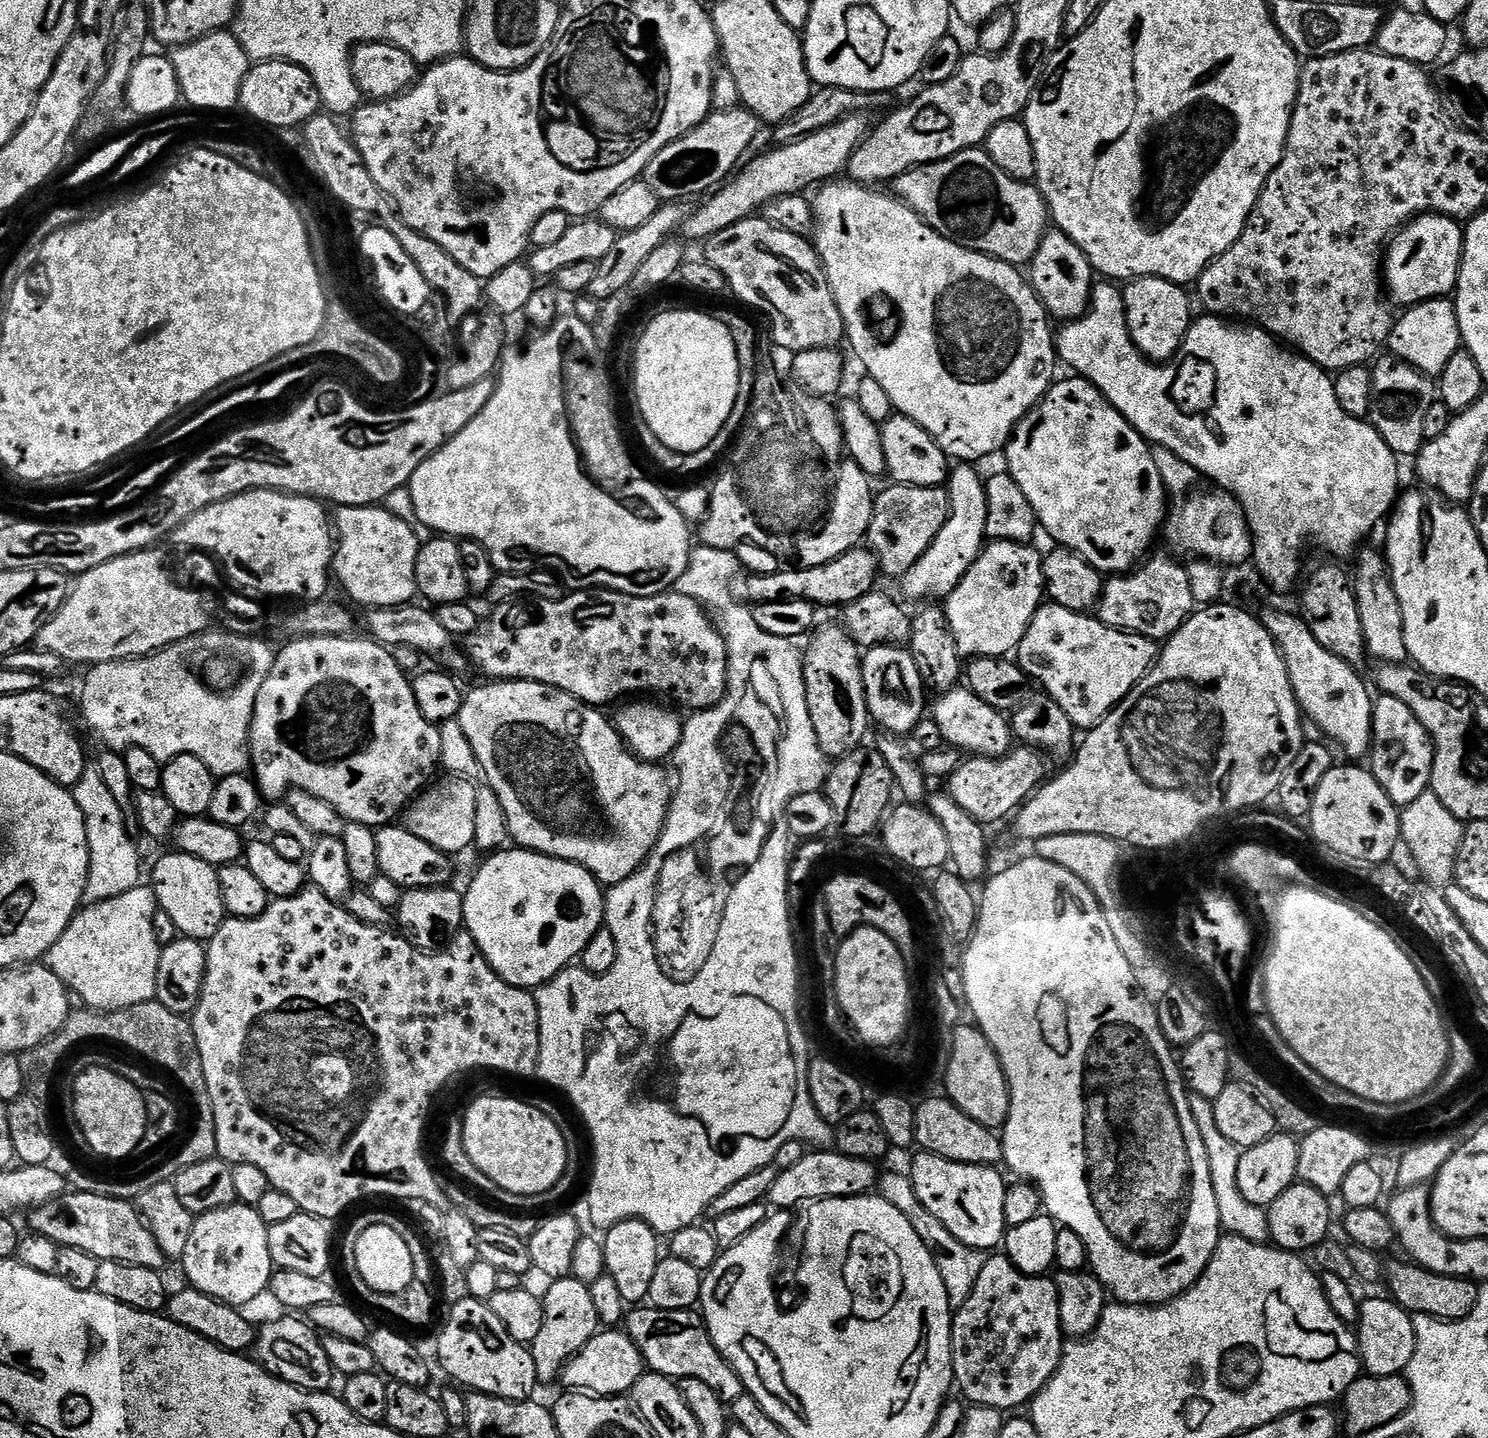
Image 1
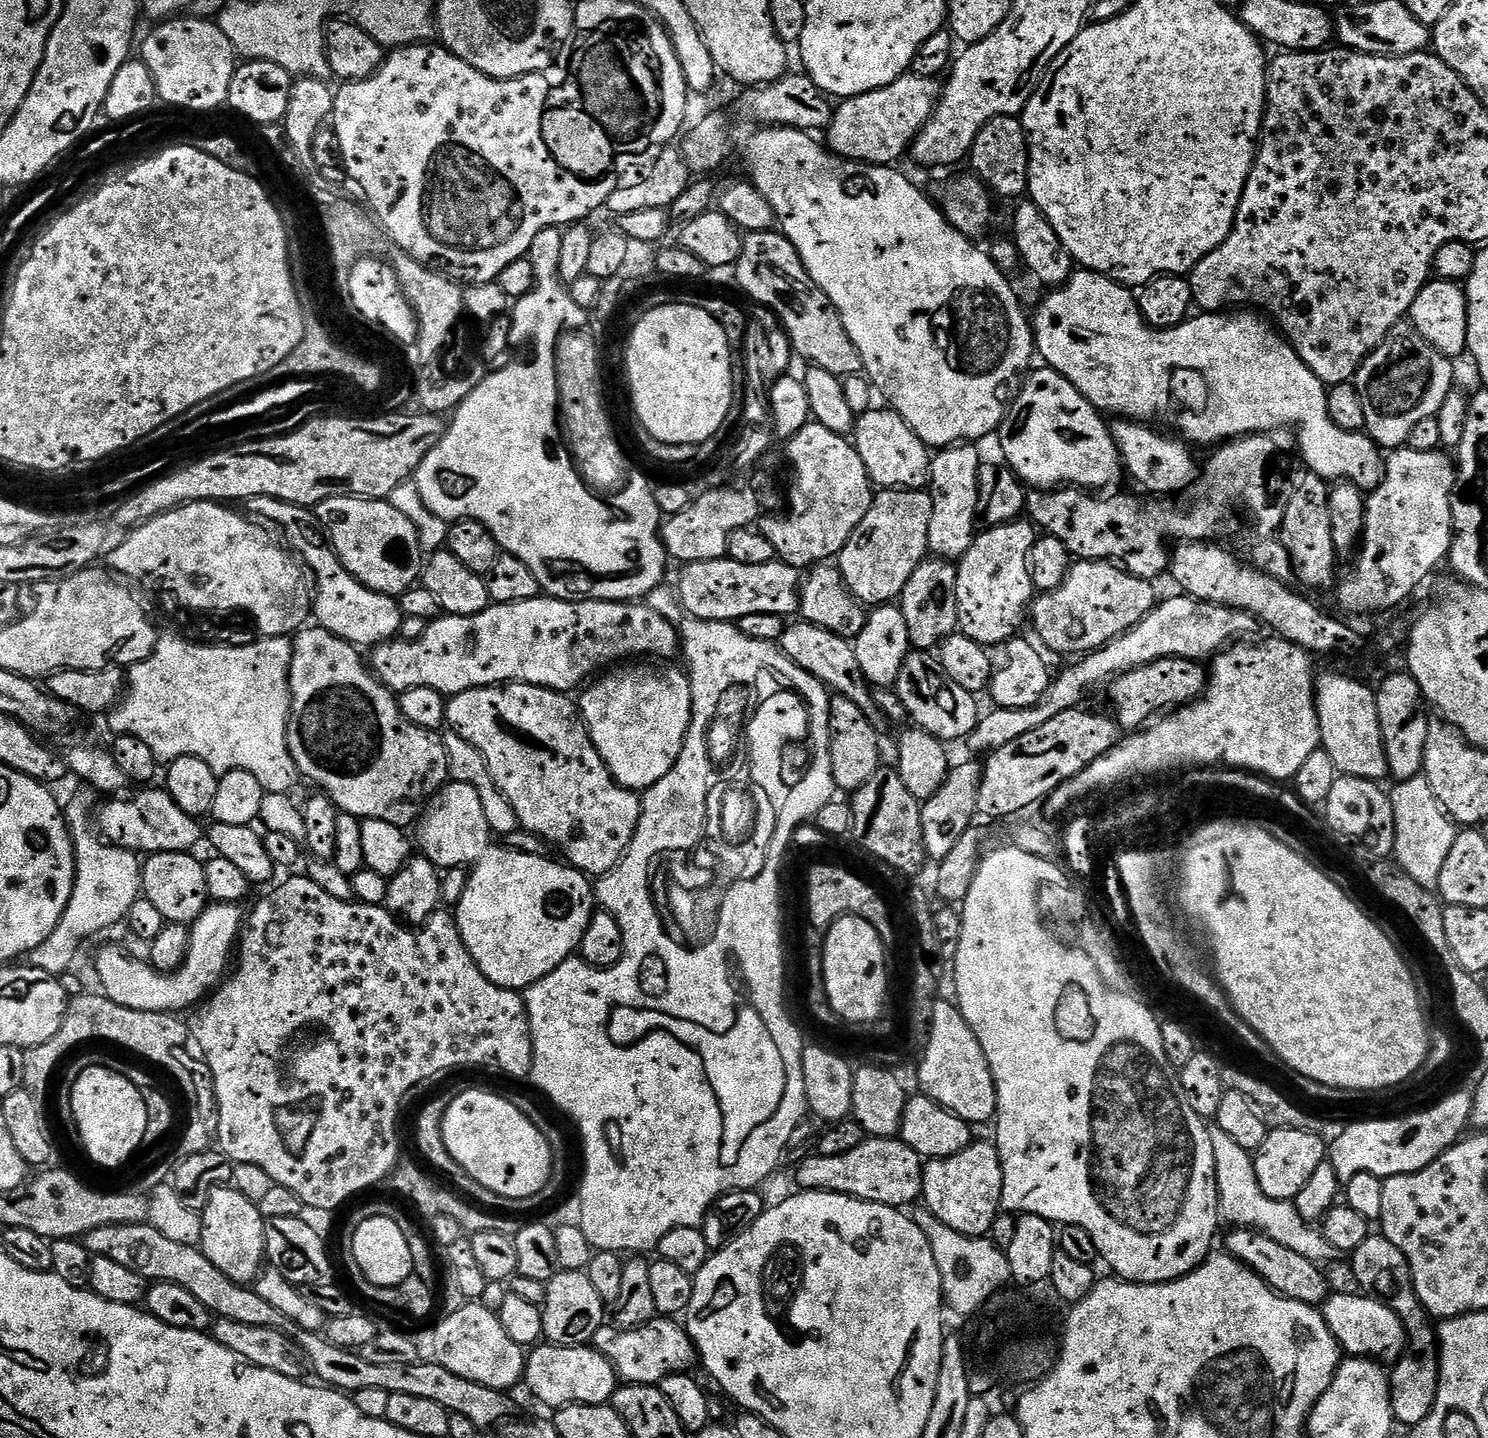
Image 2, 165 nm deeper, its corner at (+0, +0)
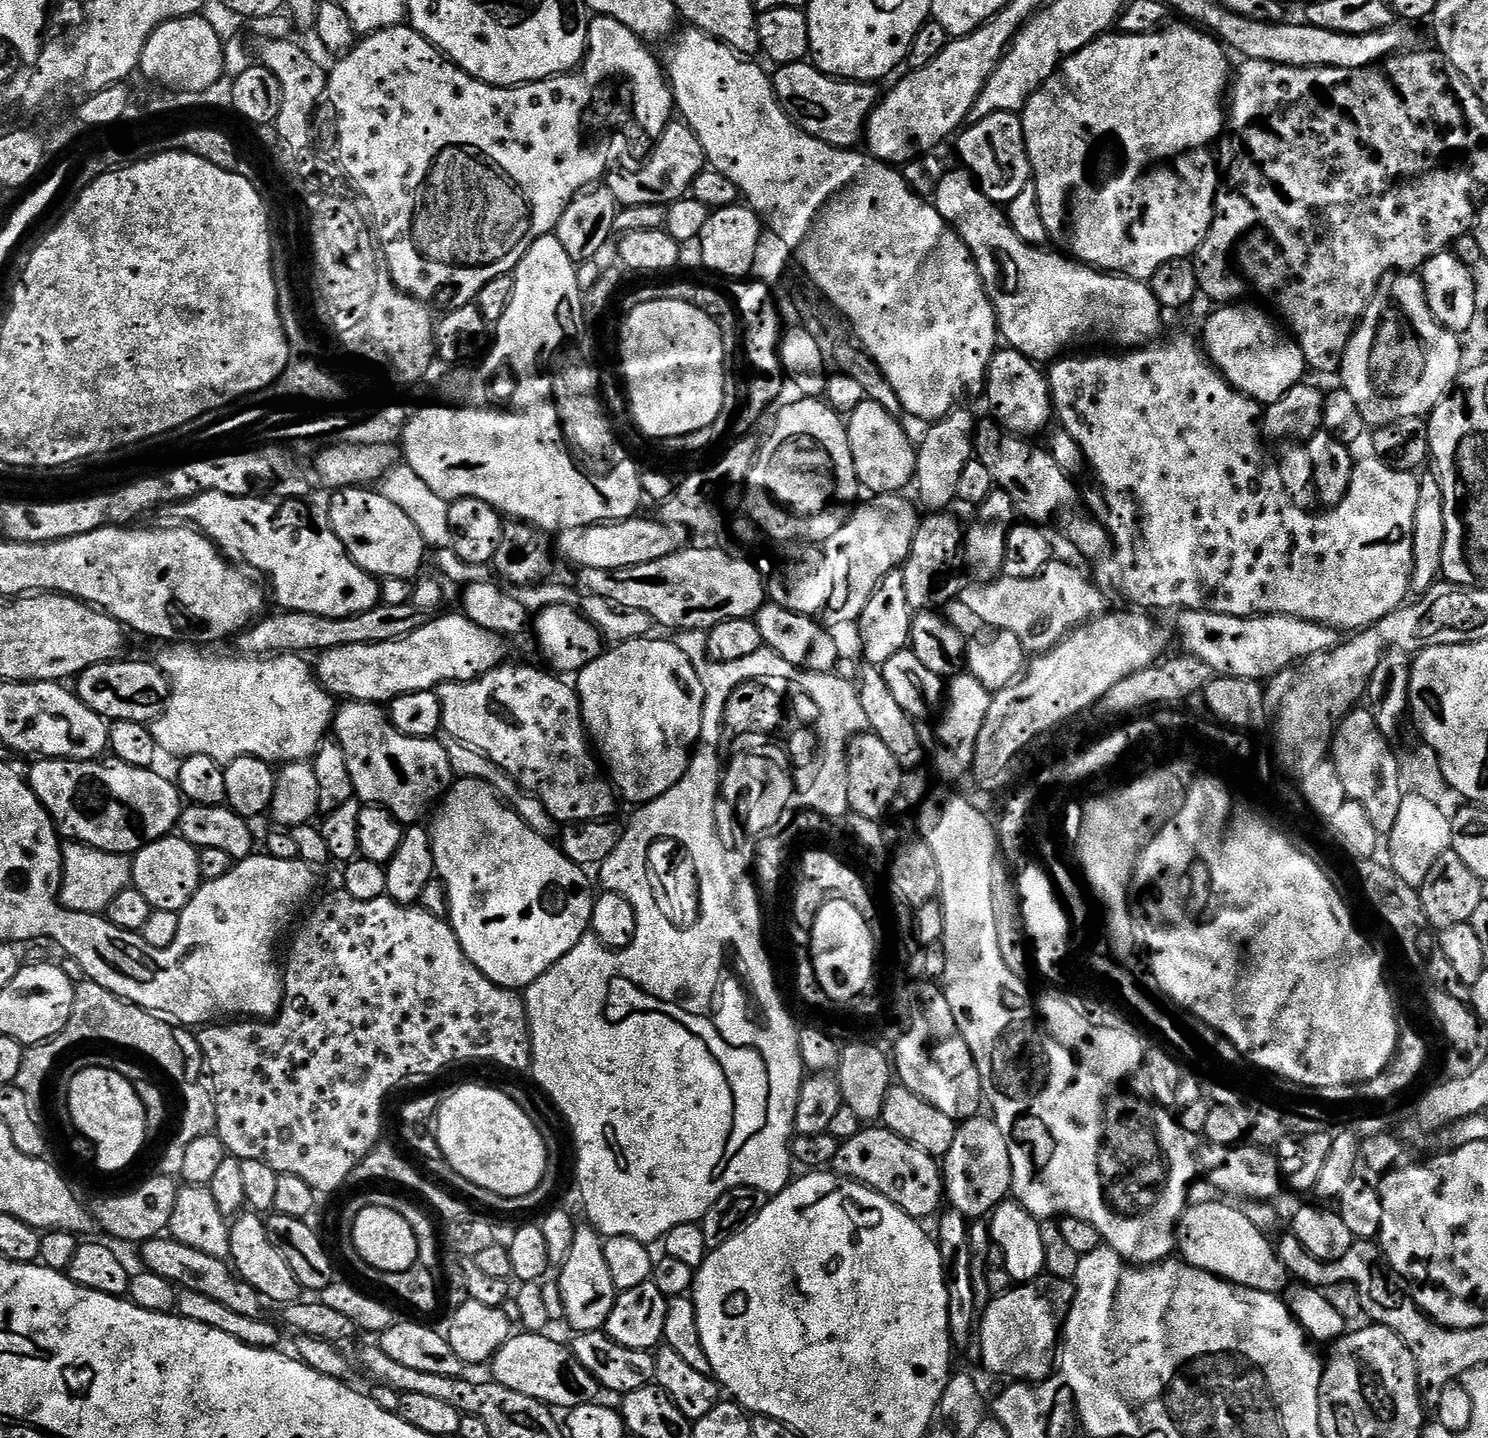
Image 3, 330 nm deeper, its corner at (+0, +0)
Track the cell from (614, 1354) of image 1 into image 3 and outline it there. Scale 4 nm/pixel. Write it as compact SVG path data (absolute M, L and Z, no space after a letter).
M524 1332L519 1335L509 1335L508 1341L492 1357L491 1379L495 1383L506 1386L506 1390L526 1394L526 1398L534 1398L553 1410L577 1408L579 1404L589 1403L593 1399L592 1379L576 1364L565 1345L563 1348L558 1341L551 1340L548 1334Z

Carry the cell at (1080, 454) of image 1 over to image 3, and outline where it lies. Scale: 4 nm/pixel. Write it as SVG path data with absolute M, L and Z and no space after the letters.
M1001 347L992 355L986 381L987 396L991 419L1013 434L1043 433L1053 423L1052 392L1045 373L1033 361L1010 347Z

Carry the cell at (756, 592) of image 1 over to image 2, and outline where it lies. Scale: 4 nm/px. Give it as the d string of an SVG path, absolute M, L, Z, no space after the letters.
M723 558L712 561L694 561L680 568L680 581L674 584L678 604L687 615L699 620L738 622L746 614L774 614L792 618L800 610L802 572L777 558L750 566Z

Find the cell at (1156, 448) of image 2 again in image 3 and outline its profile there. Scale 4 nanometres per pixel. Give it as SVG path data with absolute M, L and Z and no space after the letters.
M1176 332L1169 340L1161 339L1159 342L1153 342L1143 348L1135 350L1124 350L1120 356L1072 356L1069 360L1060 358L1055 361L1047 369L1046 377L1048 379L1048 388L1052 392L1052 406L1054 409L1055 419L1058 421L1059 427L1064 428L1070 434L1070 438L1074 438L1074 442L1078 442L1078 446L1084 451L1084 458L1090 472L1096 475L1096 480L1117 500L1116 509L1109 514L1106 519L1106 527L1110 533L1111 539L1114 541L1114 551L1107 558L1101 559L1095 565L1096 572L1094 576L1101 585L1113 588L1118 595L1124 600L1129 600L1129 605L1135 606L1140 610L1152 610L1148 608L1176 608L1175 610L1183 610L1186 612L1217 612L1218 614L1230 614L1231 616L1297 616L1298 618L1306 618L1313 620L1319 624L1329 624L1331 628L1337 630L1345 630L1344 628L1352 628L1351 630L1363 630L1371 628L1377 624L1382 618L1386 618L1391 612L1395 612L1409 599L1410 589L1412 586L1412 571L1414 570L1414 518L1418 510L1418 496L1420 494L1420 480L1416 472L1403 472L1397 468L1391 468L1384 460L1369 458L1369 460L1356 460L1356 469L1352 475L1350 490L1344 496L1342 502L1331 505L1328 512L1320 512L1321 510L1309 510L1298 506L1294 502L1294 498L1290 498L1290 494L1286 490L1286 486L1282 486L1282 474L1279 467L1275 463L1268 461L1268 456L1264 453L1264 448L1260 445L1262 441L1262 412L1255 400L1251 400L1248 396L1244 396L1241 392L1237 392L1215 368L1212 367L1203 347L1192 336L1187 336L1184 332Z

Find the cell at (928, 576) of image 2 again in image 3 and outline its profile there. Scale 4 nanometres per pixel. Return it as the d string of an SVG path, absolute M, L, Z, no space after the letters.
M936 510L921 519L914 534L914 546L903 566L906 602L914 610L940 610L943 604L955 601L966 587L964 568L965 529L951 516L951 511Z

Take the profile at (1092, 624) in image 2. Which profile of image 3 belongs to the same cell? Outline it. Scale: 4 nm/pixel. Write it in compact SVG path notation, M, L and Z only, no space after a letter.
M1053 562L1044 573L1034 578L1019 580L1001 575L994 580L973 583L973 588L972 585L965 587L958 600L959 603L964 603L964 608L970 615L977 616L984 624L989 624L992 630L1014 634L1014 638L1022 642L1025 653L1039 654L1049 652L1056 644L1062 643L1074 629L1109 611L1110 605L1108 605L1107 598L1104 597L1105 589L1089 573L1088 576L1084 572L1079 572L1072 564Z

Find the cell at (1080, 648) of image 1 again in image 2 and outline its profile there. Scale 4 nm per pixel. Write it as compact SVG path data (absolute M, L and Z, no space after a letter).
M1168 656L1164 660L1155 660L1149 664L1143 664L1141 668L1123 672L1110 684L1112 700L1116 703L1115 715L1123 727L1125 724L1125 729L1139 729L1149 718L1165 710L1172 710L1177 706L1200 699L1208 686L1208 677L1209 673L1203 663L1183 660L1177 656Z

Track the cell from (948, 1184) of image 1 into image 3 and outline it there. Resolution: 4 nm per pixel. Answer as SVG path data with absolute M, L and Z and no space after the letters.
M977 1114L968 1117L957 1127L954 1134L954 1146L942 1157L942 1175L944 1177L944 1194L951 1211L961 1212L963 1216L987 1217L993 1208L1009 1199L1012 1191L1012 1167L1010 1166L1010 1146L1006 1146L1006 1137L998 1130L995 1119Z

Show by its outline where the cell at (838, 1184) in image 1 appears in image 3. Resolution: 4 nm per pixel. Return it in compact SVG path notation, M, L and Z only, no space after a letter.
M883 1126L861 1127L854 1138L843 1141L834 1154L830 1168L843 1179L873 1188L908 1216L935 1217L942 1208L940 1200L942 1204L945 1199L944 1177L937 1157L918 1150L918 1146L898 1138L898 1134Z

